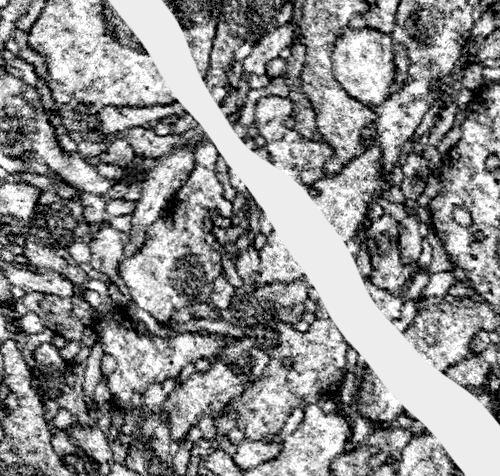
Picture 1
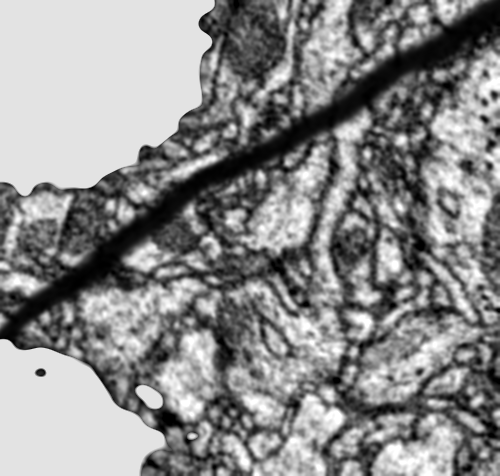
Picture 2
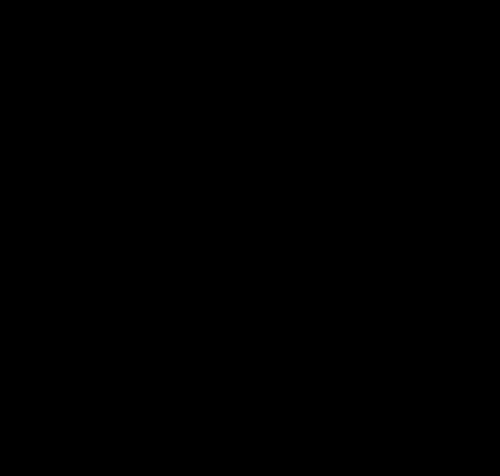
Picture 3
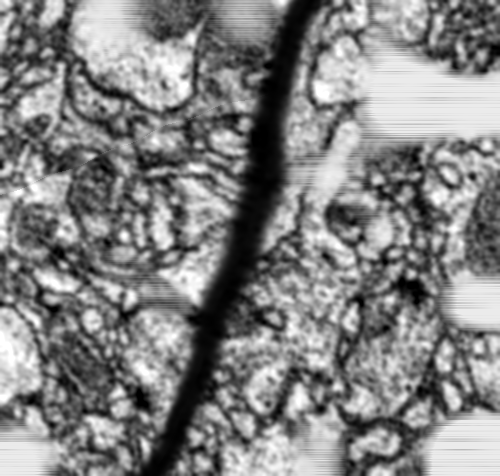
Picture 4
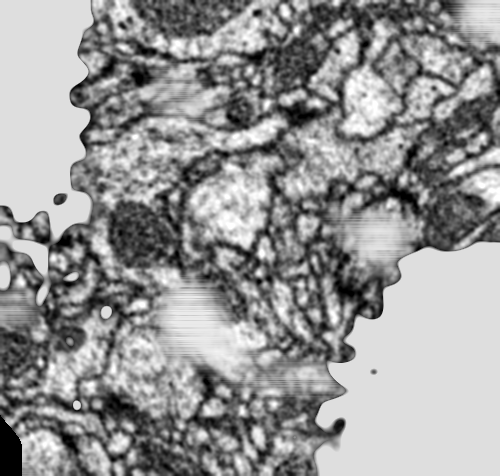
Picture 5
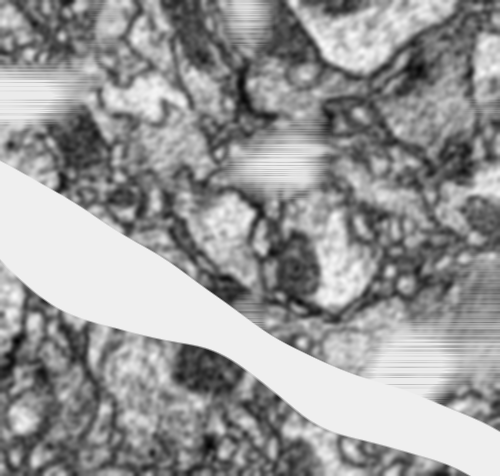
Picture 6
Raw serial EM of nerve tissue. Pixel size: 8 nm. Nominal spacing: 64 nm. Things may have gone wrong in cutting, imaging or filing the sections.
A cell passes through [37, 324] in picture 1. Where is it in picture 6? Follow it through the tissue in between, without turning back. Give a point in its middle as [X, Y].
[422, 301]

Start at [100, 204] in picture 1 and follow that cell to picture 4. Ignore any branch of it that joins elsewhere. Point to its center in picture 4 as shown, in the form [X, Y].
[140, 194]

